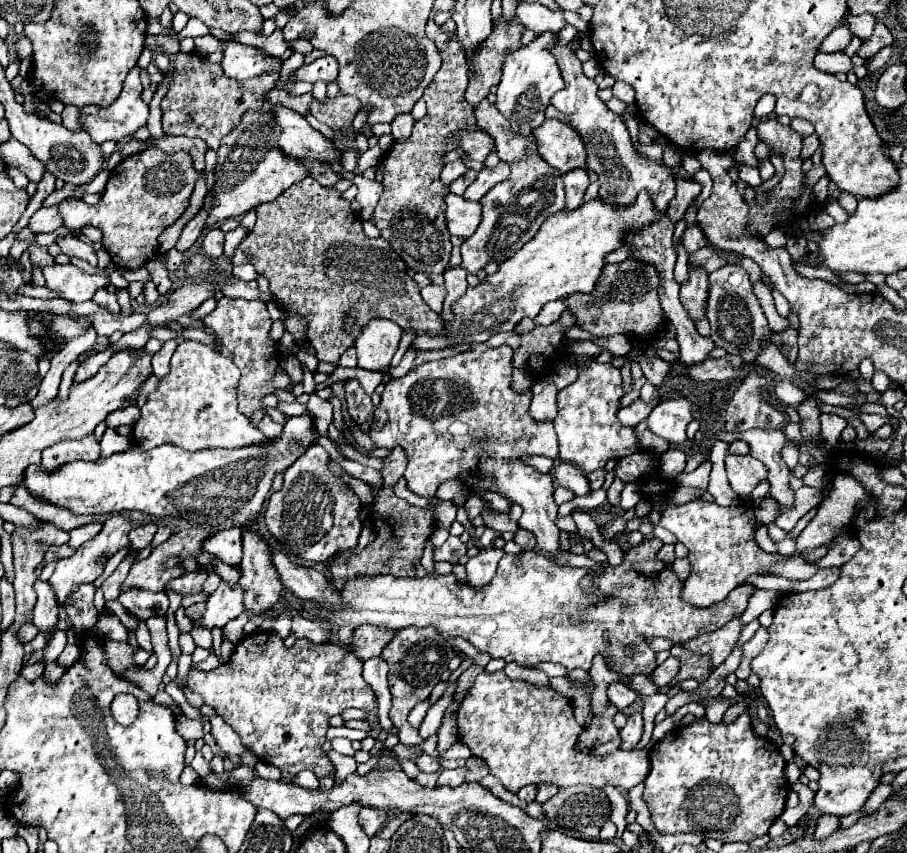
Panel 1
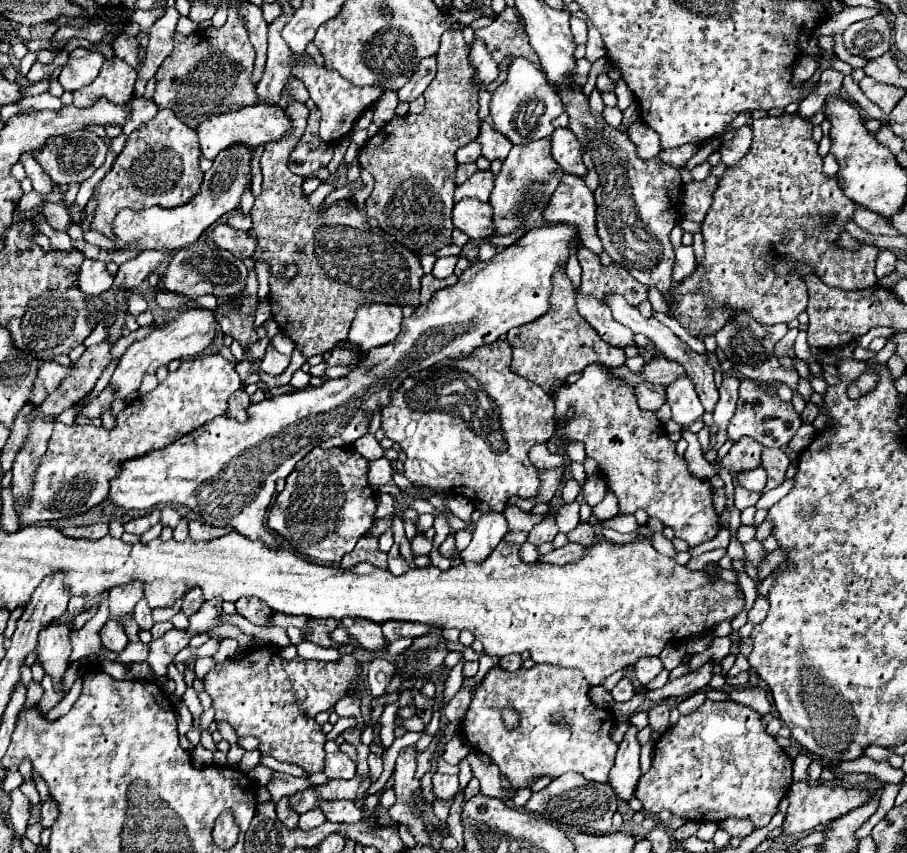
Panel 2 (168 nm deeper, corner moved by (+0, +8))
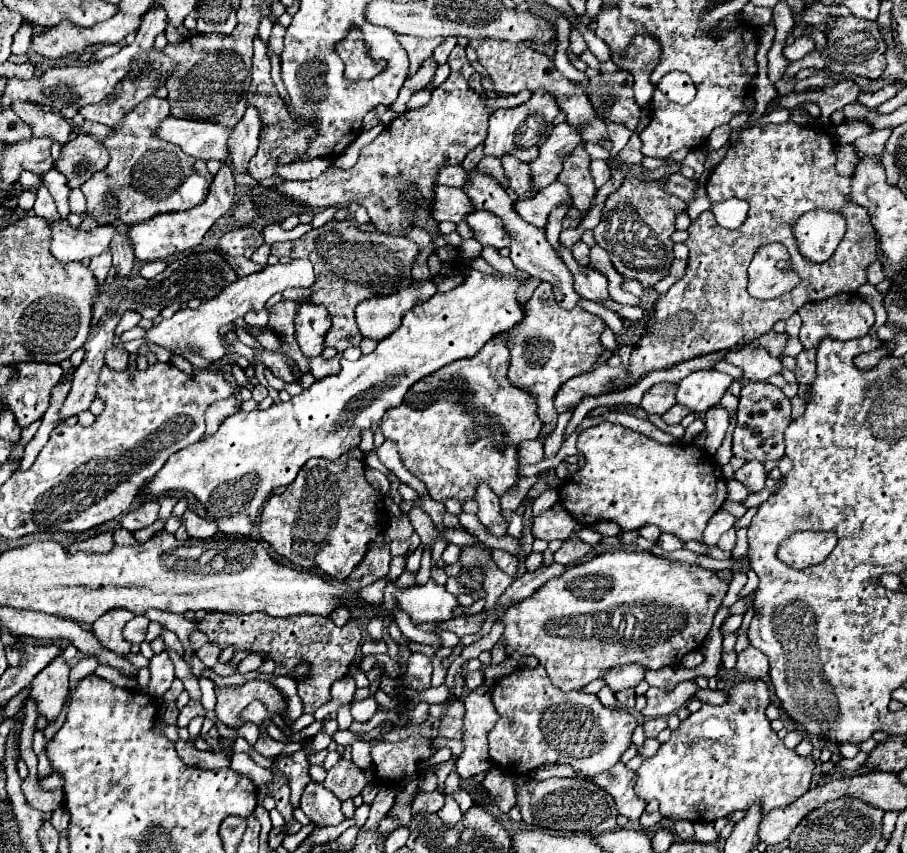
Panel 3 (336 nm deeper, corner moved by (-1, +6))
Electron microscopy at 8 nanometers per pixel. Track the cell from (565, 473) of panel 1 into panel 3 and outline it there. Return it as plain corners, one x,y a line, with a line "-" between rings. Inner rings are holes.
541,440
521,442
517,452
519,452
519,462
521,464
537,464
537,462
543,460
543,442

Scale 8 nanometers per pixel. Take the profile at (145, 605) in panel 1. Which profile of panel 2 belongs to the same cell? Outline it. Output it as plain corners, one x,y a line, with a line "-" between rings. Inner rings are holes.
144,598
136,604
134,620
136,620
136,624
138,624
140,630
150,630
154,626
154,622
152,622
152,610
148,608
148,604
146,604

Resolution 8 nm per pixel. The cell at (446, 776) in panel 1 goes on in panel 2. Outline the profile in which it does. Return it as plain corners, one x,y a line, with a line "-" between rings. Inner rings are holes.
434,774
432,782
432,794
436,800
450,800
458,792
458,776
448,776
448,774

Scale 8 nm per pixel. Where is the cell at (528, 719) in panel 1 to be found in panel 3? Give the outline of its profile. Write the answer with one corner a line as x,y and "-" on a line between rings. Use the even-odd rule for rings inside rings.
537,666
535,670
531,668
519,668
513,674
497,680
491,692
491,700
495,710
499,712
499,720
489,730
489,758
499,764
503,770
515,772
515,776
525,776
533,770
537,770
543,764
569,764
577,772
593,778
603,772
607,772
611,766
615,766
621,758
621,754
629,748
631,744
631,734
637,726
637,720
633,714
621,708
605,708
597,694
587,694
583,690
571,690
563,692
555,688
549,682
549,676
545,674
543,666
-
507,718
515,718
515,726
509,724

